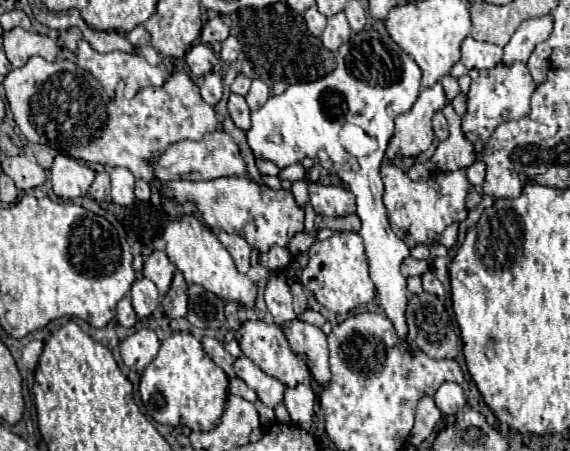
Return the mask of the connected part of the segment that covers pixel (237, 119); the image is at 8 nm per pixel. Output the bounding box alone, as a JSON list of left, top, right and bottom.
[228,94,250,130]

